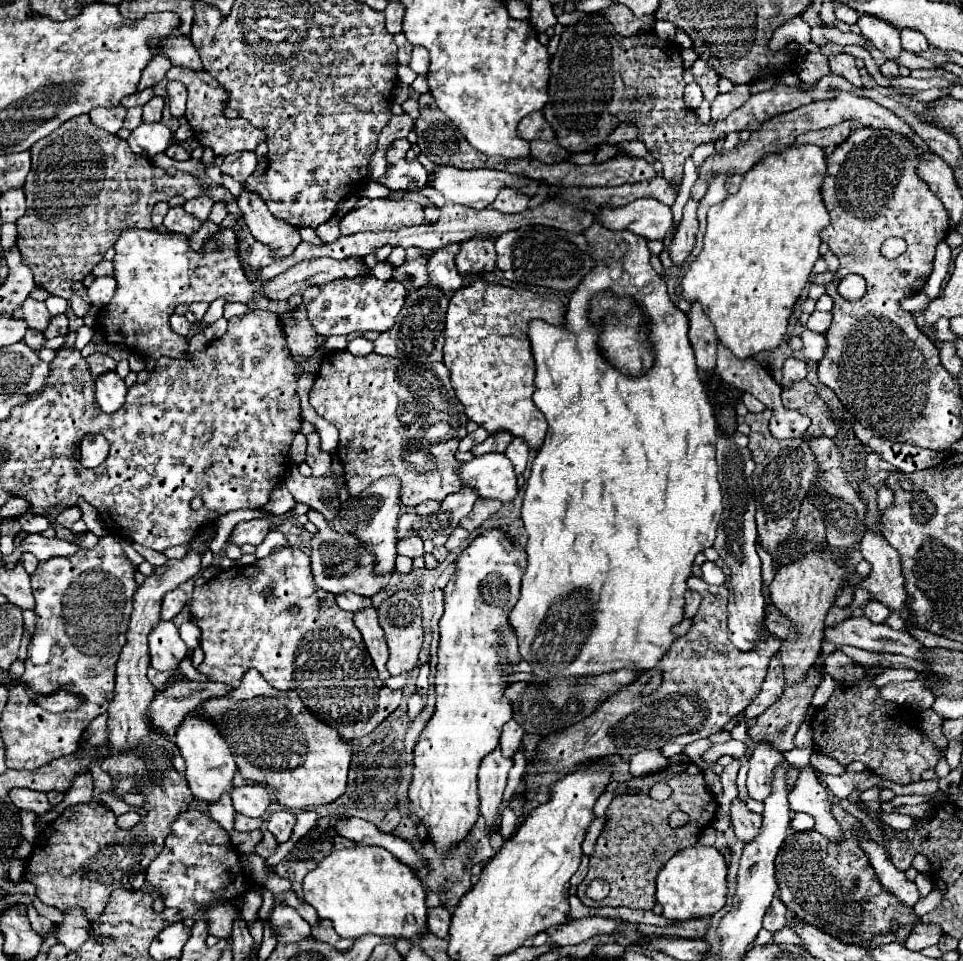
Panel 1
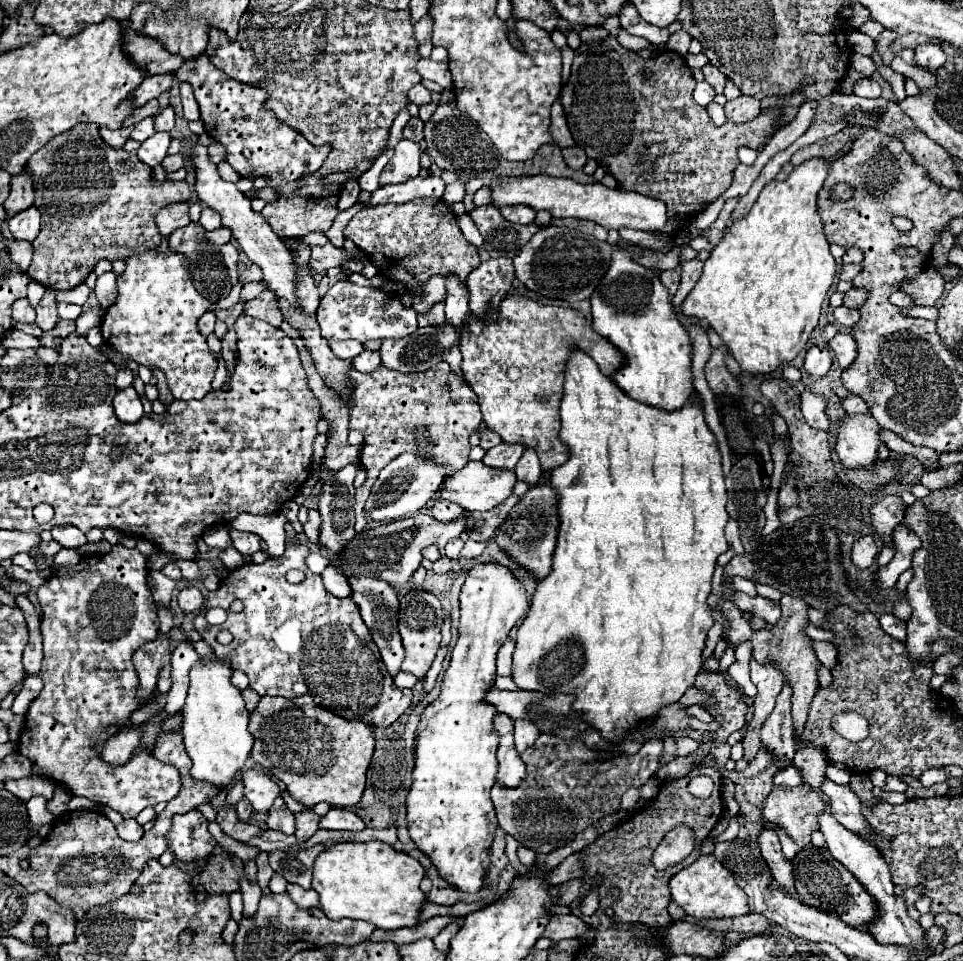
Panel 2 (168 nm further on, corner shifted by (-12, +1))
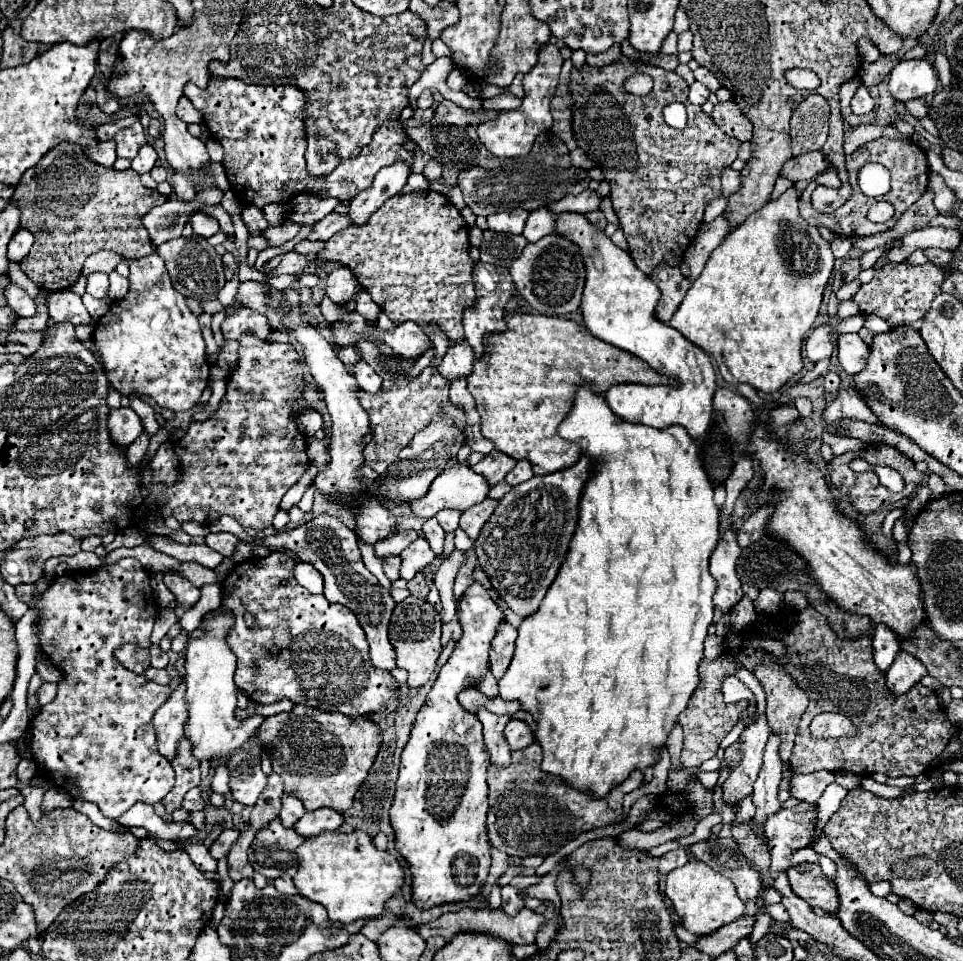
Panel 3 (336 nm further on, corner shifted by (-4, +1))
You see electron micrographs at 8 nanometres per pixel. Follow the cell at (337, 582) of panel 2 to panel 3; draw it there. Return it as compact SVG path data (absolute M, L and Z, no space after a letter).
M298 562L294 566L294 578L300 586L304 586L310 594L322 594L322 576L310 566L310 564L304 564L304 562Z

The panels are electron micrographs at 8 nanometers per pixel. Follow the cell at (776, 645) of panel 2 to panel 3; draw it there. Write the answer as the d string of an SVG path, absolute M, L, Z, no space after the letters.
M768 658L768 662L764 662L764 664L760 664L756 668L754 676L764 686L766 702L768 702L768 706L766 706L766 720L768 720L770 732L774 732L774 734L778 734L782 738L782 742L780 742L780 758L782 758L784 764L788 764L790 754L792 754L792 746L794 746L794 738L796 738L798 722L800 722L802 714L808 708L808 694L794 684L794 680L786 674L786 670L782 666L774 666L774 662L770 658Z

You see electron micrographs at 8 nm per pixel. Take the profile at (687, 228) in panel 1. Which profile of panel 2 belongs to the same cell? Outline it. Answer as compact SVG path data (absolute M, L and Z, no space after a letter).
M700 250L696 258L692 258L692 260L688 261L680 261L680 286L678 286L676 296L672 298L672 304L676 306L676 310L680 308L680 304L684 302L684 298L686 298L686 296L690 294L690 290L694 288L694 284L696 284L698 276L700 276L700 272L702 272L702 266L704 266L702 262L708 258L708 254L710 254L708 250Z

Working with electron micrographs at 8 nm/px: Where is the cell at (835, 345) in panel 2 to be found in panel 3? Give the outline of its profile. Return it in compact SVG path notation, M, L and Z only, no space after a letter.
M842 334L838 338L838 360L848 374L858 374L866 368L870 346L860 334Z

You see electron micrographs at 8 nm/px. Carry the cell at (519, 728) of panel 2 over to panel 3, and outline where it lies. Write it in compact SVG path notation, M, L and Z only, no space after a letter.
M510 720L504 734L506 734L506 740L510 744L510 750L528 748L534 742L534 734L532 734L530 726L522 720Z

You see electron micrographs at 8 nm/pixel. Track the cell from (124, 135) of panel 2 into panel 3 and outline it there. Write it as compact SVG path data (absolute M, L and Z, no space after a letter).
M108 140L108 142L98 142L96 146L86 148L86 156L88 156L94 164L100 164L100 166L112 168L112 166L114 166L114 162L116 162L114 140Z

